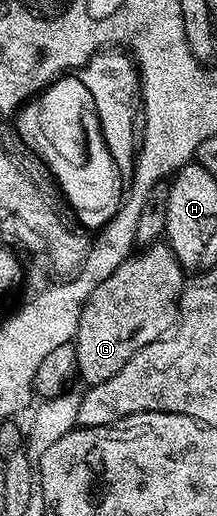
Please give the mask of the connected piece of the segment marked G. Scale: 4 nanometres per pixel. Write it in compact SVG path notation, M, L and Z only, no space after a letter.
M157 243L145 245L139 251L133 252L132 256L127 257L118 267L118 271L110 275L110 279L105 279L98 283L98 287L94 287L92 294L84 301L74 338L78 355L76 372L79 380L84 380L85 386L97 385L110 379L110 375L118 375L118 371L122 371L122 367L130 363L132 356L142 351L142 347L160 340L175 326L180 312L180 295L186 288L184 277L186 270L178 263L171 247L167 243Z

